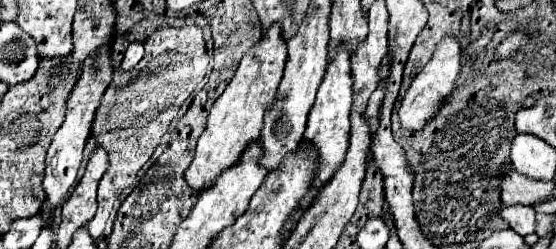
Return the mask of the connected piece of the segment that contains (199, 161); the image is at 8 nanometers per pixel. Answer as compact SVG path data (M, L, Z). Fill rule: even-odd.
M272 23L272 27L266 29L262 39L254 43L254 47L246 51L246 55L240 59L232 81L210 107L206 129L196 145L194 161L184 173L186 183L194 191L206 189L220 175L220 171L238 161L240 153L248 143L260 137L260 131L264 127L264 111L274 101L276 87L282 79L284 61L286 61L286 39L282 35L280 23Z

